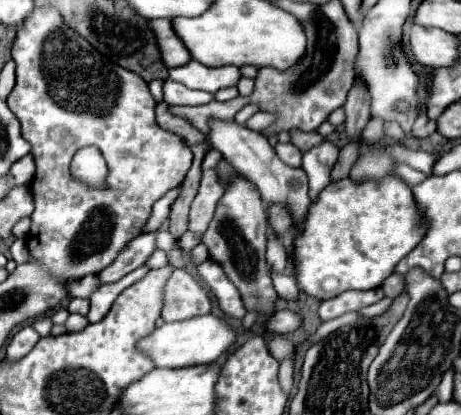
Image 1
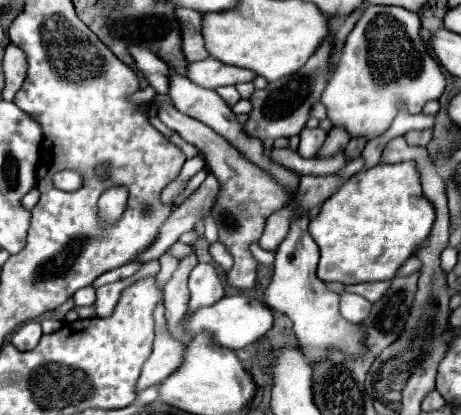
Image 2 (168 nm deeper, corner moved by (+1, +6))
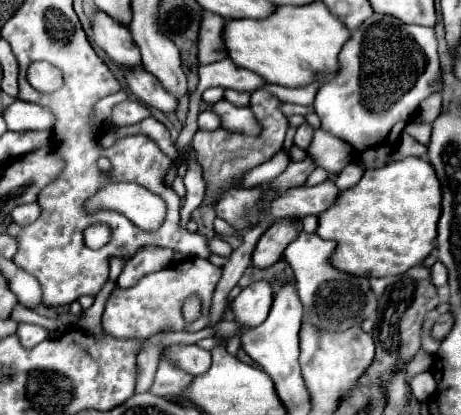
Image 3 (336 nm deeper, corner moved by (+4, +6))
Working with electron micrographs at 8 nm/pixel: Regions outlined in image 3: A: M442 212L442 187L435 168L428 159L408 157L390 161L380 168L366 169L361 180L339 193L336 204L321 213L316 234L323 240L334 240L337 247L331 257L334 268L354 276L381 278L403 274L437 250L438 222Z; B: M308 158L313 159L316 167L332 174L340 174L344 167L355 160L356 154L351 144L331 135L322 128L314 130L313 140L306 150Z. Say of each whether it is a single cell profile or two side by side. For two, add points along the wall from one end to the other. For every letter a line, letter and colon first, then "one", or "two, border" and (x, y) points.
A: one
B: one

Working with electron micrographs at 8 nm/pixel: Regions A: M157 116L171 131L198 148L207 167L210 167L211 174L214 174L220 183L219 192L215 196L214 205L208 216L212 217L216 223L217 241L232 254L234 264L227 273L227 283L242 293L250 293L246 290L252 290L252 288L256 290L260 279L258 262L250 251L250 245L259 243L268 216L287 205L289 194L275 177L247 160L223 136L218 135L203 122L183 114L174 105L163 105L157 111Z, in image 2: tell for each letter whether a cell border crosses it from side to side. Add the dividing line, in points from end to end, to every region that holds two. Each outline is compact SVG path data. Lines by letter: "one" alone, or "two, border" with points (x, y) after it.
A: one

